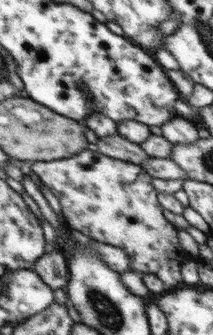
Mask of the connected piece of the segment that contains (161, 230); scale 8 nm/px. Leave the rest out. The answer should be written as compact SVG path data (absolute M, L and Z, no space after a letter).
M81 151L75 157L59 161L36 161L31 169L39 175L40 181L47 185L59 200L62 214L68 225L84 237L124 249L129 256L130 266L141 275L152 273L161 278L168 287L175 287L182 281L182 264L190 259L177 238L177 228L167 221L164 209L157 200L157 191L152 177L139 165L118 160L99 151Z

